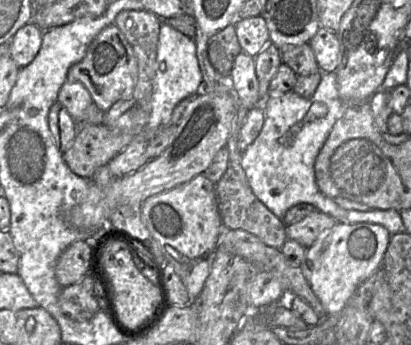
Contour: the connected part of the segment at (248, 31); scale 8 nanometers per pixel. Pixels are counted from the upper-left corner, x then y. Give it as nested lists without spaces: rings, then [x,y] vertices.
[[[262,16],[236,18],[234,25],[242,51],[248,55],[256,57],[270,43],[267,24]]]

